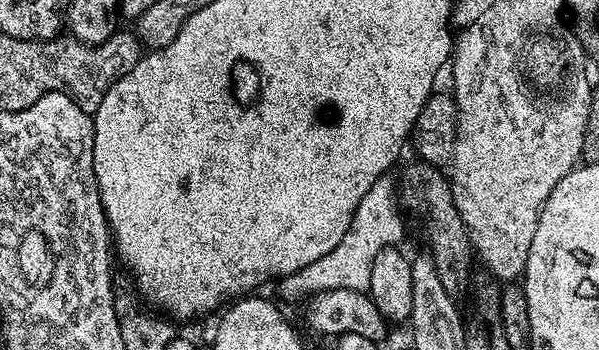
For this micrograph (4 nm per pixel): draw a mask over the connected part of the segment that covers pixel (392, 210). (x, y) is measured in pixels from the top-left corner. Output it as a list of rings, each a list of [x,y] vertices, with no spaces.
[[[390,176],[379,177],[377,183],[373,183],[373,187],[369,187],[369,191],[365,191],[365,195],[361,195],[361,203],[357,203],[357,211],[353,215],[349,231],[345,231],[345,239],[341,239],[341,243],[337,243],[337,247],[333,247],[333,251],[329,251],[329,255],[321,255],[321,259],[317,259],[317,263],[309,263],[309,267],[301,267],[301,271],[282,278],[281,285],[283,285],[284,291],[312,295],[324,292],[326,289],[337,288],[369,290],[369,271],[373,271],[373,259],[377,259],[377,255],[382,249],[398,246],[402,237],[404,240],[405,217],[404,214],[402,217],[399,211],[401,212],[401,205],[397,200],[397,185],[391,181]]]

